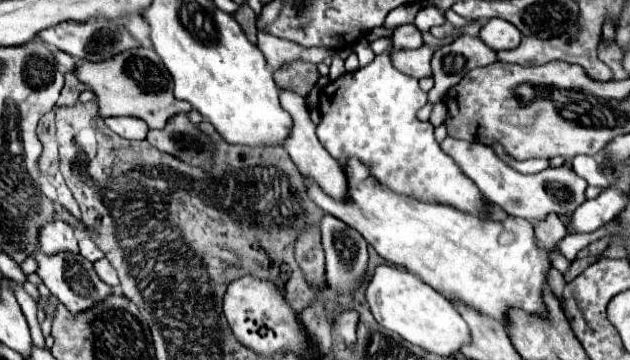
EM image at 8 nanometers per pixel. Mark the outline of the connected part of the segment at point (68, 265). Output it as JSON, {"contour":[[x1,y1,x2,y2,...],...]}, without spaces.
{"contour":[[35,254,33,256,39,262,39,276,43,284,49,288,49,292,63,304,71,314,79,314,83,310,89,310,103,302,109,294,113,294,113,288,103,284,101,278,93,270,93,262,75,256,75,254,59,254,59,256,45,256,45,254]]}

